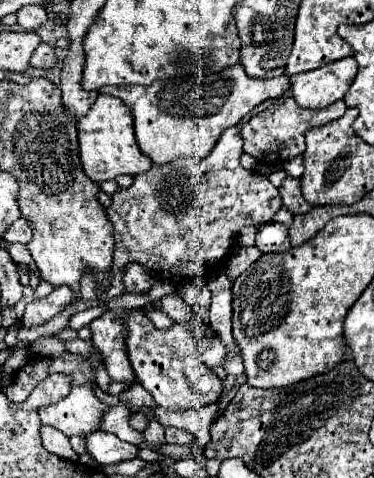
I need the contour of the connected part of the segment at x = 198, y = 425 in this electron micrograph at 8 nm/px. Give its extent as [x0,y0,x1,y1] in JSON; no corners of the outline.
[152,404,218,446]

